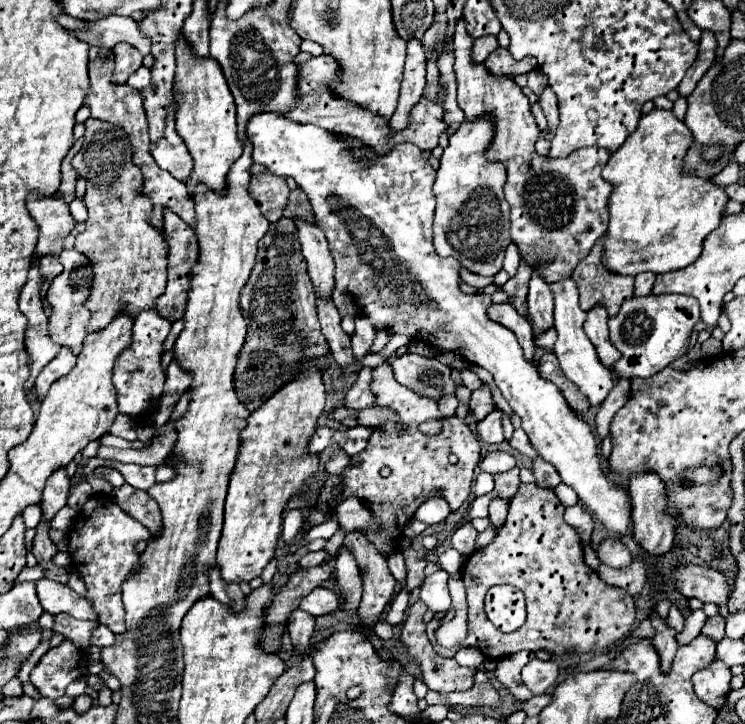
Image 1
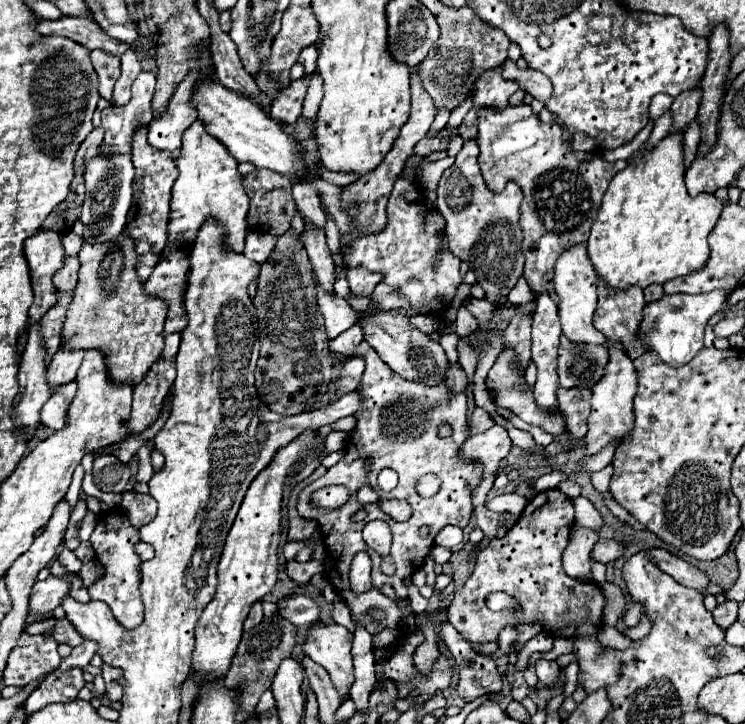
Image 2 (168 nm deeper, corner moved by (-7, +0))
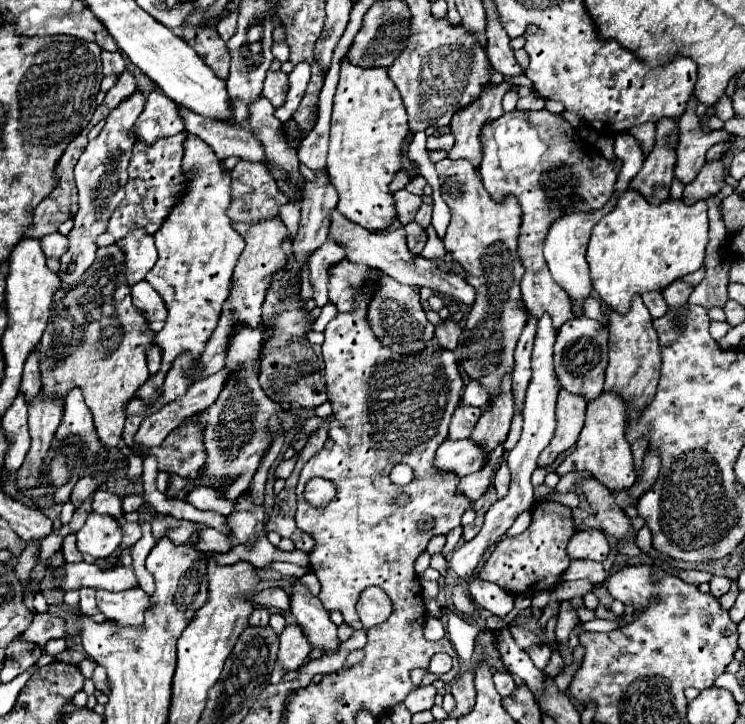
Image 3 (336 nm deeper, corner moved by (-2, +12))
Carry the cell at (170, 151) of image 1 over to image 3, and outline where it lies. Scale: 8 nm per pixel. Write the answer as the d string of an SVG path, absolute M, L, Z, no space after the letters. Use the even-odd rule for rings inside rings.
M154 90L148 96L142 116L138 116L138 124L134 124L136 140L144 144L154 144L156 140L174 136L182 130L184 130L184 120L178 114L178 104L174 104L162 92Z

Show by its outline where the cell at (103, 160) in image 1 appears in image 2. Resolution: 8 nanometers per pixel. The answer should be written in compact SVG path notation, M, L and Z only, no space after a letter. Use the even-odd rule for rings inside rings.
M127 234L111 240L111 244L89 244L85 240L79 252L79 284L61 330L67 348L99 348L107 356L111 380L123 384L141 382L153 360L163 352L167 302L145 292L145 284L135 272L137 258L135 240Z

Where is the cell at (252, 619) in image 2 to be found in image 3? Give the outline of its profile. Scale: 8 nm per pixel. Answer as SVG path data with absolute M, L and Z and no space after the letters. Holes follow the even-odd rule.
M256 608L254 614L250 616L252 626L268 626L268 620L270 620L270 612L266 608Z

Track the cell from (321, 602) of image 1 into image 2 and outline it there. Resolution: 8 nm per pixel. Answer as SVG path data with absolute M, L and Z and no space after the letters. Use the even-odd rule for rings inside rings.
M291 596L287 600L281 600L277 604L281 608L281 614L291 620L295 626L311 626L321 616L321 606L309 598L309 596Z

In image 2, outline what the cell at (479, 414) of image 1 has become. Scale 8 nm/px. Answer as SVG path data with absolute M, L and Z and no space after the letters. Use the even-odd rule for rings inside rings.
M475 408L475 412L471 414L471 418L469 418L469 428L471 428L471 434L479 434L479 432L485 432L485 430L489 430L491 426L495 424L495 420L493 420L493 416L489 414L489 412L485 412L483 408Z

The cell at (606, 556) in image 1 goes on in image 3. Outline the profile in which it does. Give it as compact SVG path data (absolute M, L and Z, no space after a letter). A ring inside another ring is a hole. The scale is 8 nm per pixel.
M592 528L578 530L568 544L568 556L572 560L604 562L608 552L610 548L608 548L608 542L602 530L592 530Z

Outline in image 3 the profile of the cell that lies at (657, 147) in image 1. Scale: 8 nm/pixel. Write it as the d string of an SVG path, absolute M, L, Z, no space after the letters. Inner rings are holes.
M626 190L616 208L606 214L592 230L592 238L588 244L586 260L590 264L590 278L592 286L602 298L602 302L612 308L614 312L622 314L630 310L630 302L636 294L658 290L662 292L674 280L696 272L704 264L704 250L708 244L708 206L706 202L696 202L694 206L686 206L682 200L666 200L660 206L652 206L634 190Z

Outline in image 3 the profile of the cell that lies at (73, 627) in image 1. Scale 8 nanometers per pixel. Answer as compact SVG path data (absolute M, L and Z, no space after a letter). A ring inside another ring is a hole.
M36 614L30 628L26 628L26 632L22 634L22 638L44 648L50 638L62 638L64 632L66 624L62 618L56 618L52 614Z

